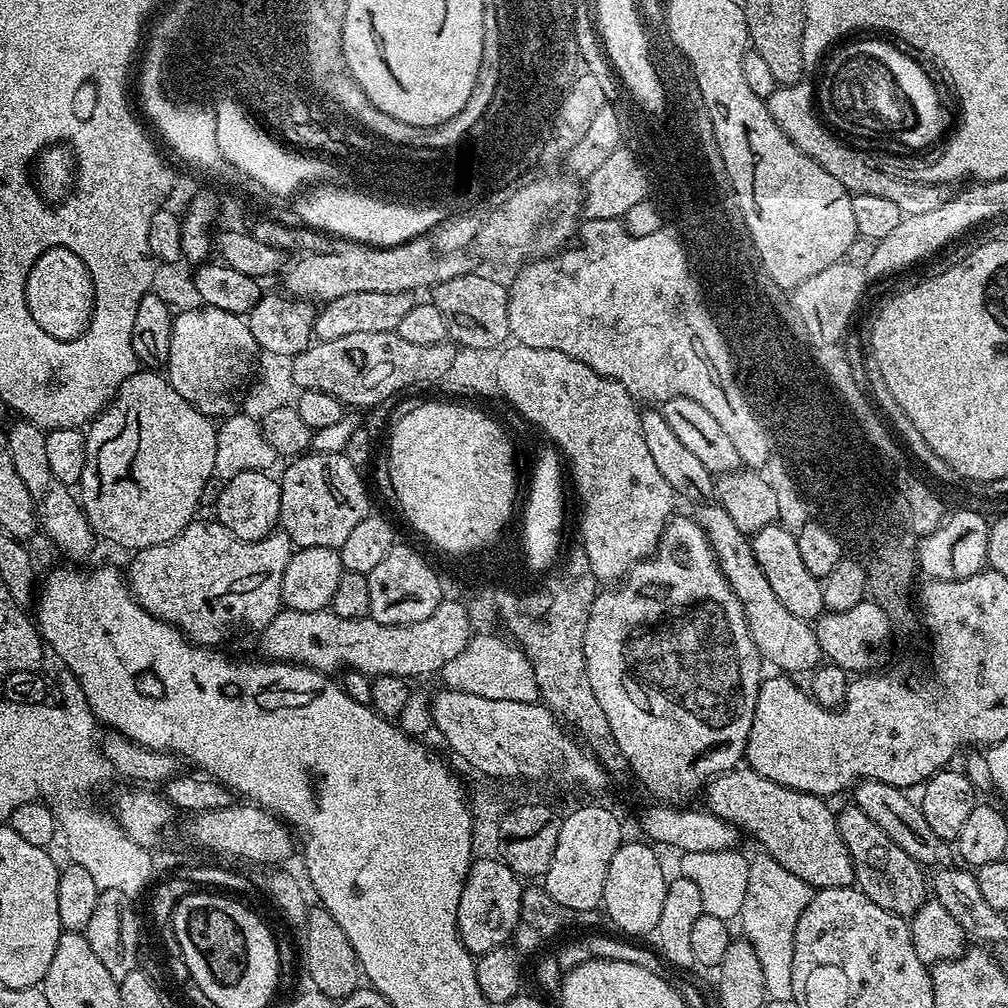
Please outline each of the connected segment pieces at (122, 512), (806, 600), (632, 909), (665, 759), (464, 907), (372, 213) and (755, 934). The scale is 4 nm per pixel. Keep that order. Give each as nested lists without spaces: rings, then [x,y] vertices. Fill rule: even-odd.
[[[138,370],[118,386],[103,412],[87,425],[86,470],[82,470],[78,485],[80,507],[101,541],[109,540],[120,548],[139,550],[170,542],[193,523],[196,508],[201,507],[202,490],[216,470],[217,425],[211,422],[207,415],[182,398],[159,371]]]
[[[777,522],[766,526],[761,532],[751,537],[754,558],[758,558],[758,566],[762,566],[762,574],[766,574],[766,582],[770,582],[770,590],[778,594],[778,602],[790,610],[790,614],[798,614],[798,618],[809,622],[824,615],[824,589],[821,581],[806,570],[802,563],[802,554],[798,551],[796,532],[783,528],[783,523]]]
[[[644,842],[621,843],[614,854],[614,862],[610,862],[610,870],[606,874],[603,911],[611,923],[613,920],[621,928],[619,929],[621,933],[632,938],[647,937],[654,930],[658,918],[662,918],[662,902],[666,898],[668,880],[666,875],[664,876],[664,868],[660,865],[654,849],[656,848]]]
[[[673,515],[667,527],[664,528],[663,535],[660,536],[660,546],[655,553],[648,559],[640,560],[632,565],[622,582],[609,588],[612,588],[609,592],[604,590],[597,595],[590,610],[589,621],[586,623],[585,662],[586,670],[589,672],[590,686],[593,687],[594,696],[602,706],[603,713],[606,714],[606,720],[610,722],[614,742],[618,742],[618,749],[628,761],[631,773],[638,784],[640,780],[641,786],[650,795],[656,796],[652,798],[657,801],[680,806],[685,803],[683,800],[690,799],[696,791],[699,793],[713,776],[732,771],[744,760],[744,747],[748,741],[750,726],[754,722],[754,706],[762,679],[760,652],[750,638],[744,611],[738,598],[732,593],[728,579],[724,577],[724,571],[720,568],[716,553],[712,551],[706,534],[691,515]]]
[[[473,859],[456,911],[460,941],[473,957],[478,958],[490,950],[503,948],[513,939],[514,933],[521,927],[520,907],[524,890],[521,877],[509,870],[503,860]]]
[[[320,182],[295,197],[301,225],[335,238],[374,244],[377,248],[393,248],[395,244],[427,237],[444,221],[436,208],[420,208],[420,213],[412,212],[412,208],[388,208],[388,204],[379,203],[378,198],[367,191],[351,192],[348,188],[335,188],[334,185]]]
[[[758,852],[758,855],[749,859],[746,895],[738,924],[742,926],[743,937],[755,948],[762,966],[767,997],[775,1003],[792,999],[794,930],[802,910],[812,900],[813,891],[808,883],[802,882],[796,874],[778,865],[767,853]]]

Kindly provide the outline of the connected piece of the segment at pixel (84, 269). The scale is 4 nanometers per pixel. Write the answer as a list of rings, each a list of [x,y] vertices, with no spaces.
[[[57,243],[52,250],[43,249],[26,276],[22,289],[22,310],[34,328],[34,334],[42,334],[47,341],[72,344],[83,339],[91,326],[96,324],[96,305],[99,303],[98,286],[94,284],[92,266],[80,253]]]

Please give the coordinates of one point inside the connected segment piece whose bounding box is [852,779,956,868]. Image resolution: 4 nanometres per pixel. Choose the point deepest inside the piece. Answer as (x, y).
(900, 817)

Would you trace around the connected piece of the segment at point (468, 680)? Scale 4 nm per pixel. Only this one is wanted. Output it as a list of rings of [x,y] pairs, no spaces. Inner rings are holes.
[[[492,632],[475,633],[466,648],[443,667],[440,673],[443,685],[489,700],[537,701],[539,692],[532,664],[515,643],[494,635]]]

